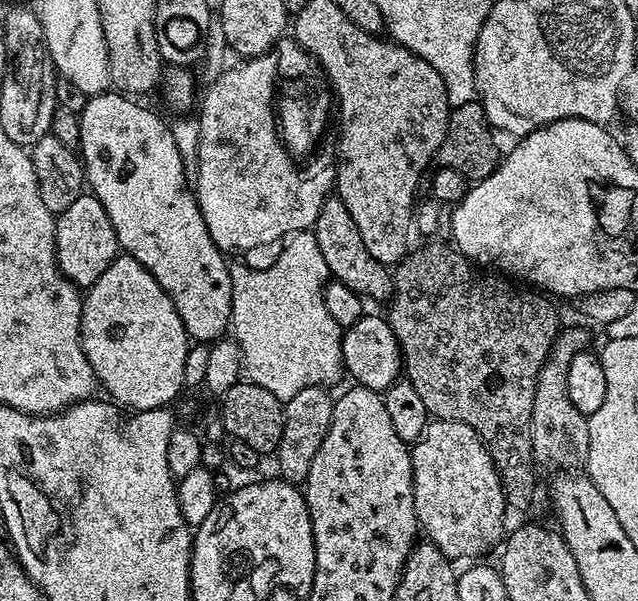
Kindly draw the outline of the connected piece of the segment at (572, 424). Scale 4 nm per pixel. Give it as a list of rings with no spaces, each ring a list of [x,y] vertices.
[[[564,327],[560,331],[558,338],[553,342],[545,362],[541,366],[535,387],[535,397],[533,398],[533,414],[531,415],[531,451],[535,453],[536,465],[552,464],[555,470],[575,470],[584,463],[589,454],[589,419],[573,406],[573,401],[569,399],[569,362],[577,358],[577,354],[588,351],[587,332],[583,328]]]

